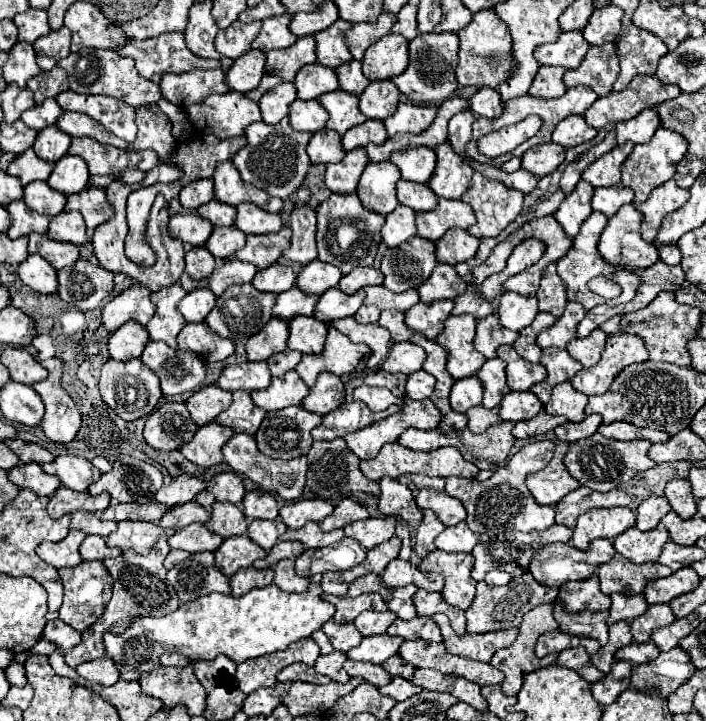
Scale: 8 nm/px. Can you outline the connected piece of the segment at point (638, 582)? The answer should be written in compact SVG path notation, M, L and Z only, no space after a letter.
M615 555L611 561L599 565L601 591L611 593L643 593L645 585L653 579L667 577L671 571L661 563L643 563L637 565L627 561L623 555Z

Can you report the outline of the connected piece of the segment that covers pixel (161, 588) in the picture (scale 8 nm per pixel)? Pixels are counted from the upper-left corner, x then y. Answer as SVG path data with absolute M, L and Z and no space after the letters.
M161 537L149 555L125 551L117 559L105 559L103 561L105 567L109 569L113 581L115 581L113 583L113 597L107 603L103 617L95 625L91 625L87 631L81 633L81 643L71 653L65 653L65 661L69 667L77 667L85 661L93 661L93 659L103 657L105 655L103 633L107 633L107 631L121 633L123 629L127 629L127 625L135 617L163 617L163 615L167 615L179 607L179 599L177 599L175 589L171 589L171 585L167 585L167 581L165 581L167 569L163 567L163 559L167 557L167 553L169 553L169 545Z

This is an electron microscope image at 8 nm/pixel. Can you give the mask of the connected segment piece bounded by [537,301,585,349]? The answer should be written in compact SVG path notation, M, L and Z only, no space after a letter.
M569 301L567 307L565 307L565 313L553 325L549 325L543 333L539 333L537 345L541 349L545 349L545 347L565 349L567 343L577 337L577 325L583 317L585 317L583 305L579 305L575 301Z

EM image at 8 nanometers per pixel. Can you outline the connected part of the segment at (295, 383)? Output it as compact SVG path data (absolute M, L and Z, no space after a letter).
M289 371L283 377L273 377L271 385L263 391L251 391L253 403L265 411L301 405L301 401L307 395L309 395L309 387L295 371Z

